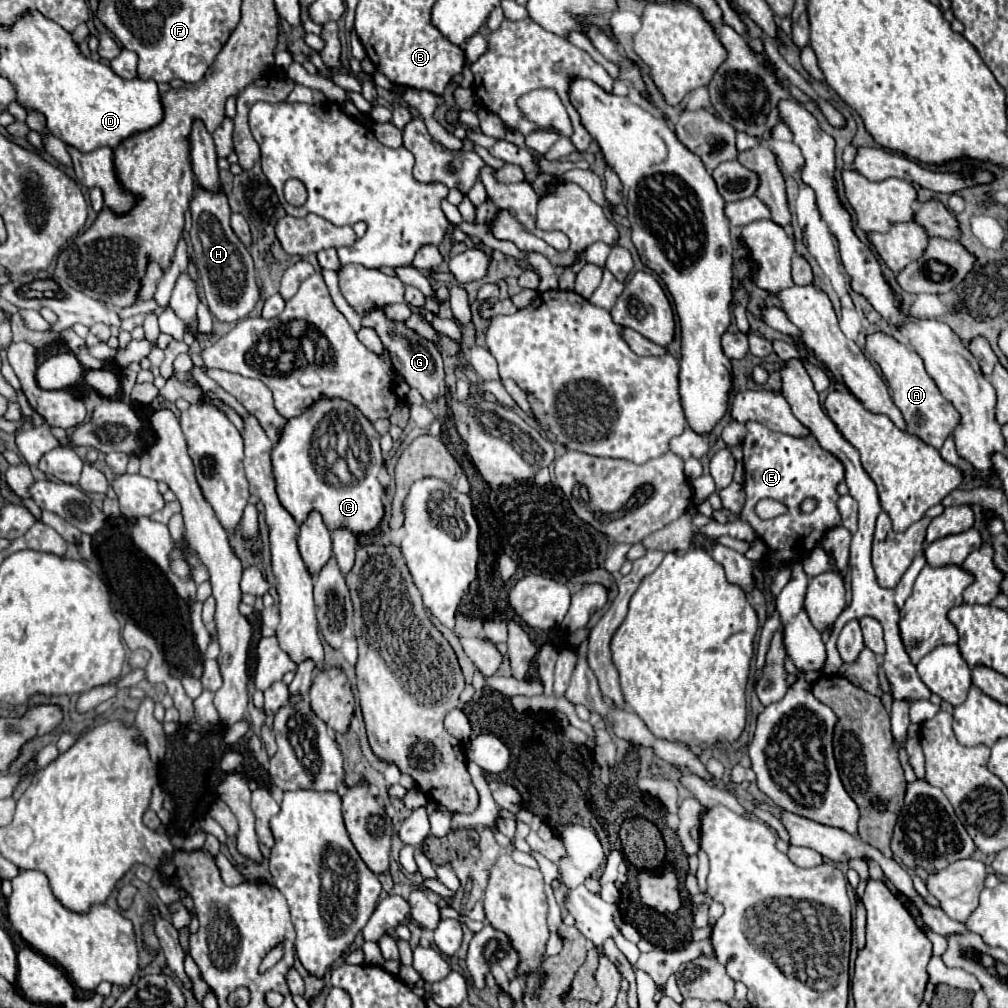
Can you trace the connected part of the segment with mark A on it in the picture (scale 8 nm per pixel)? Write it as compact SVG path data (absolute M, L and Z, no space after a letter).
M882 333L868 335L866 351L880 365L880 369L882 369L886 381L888 381L888 387L892 391L892 399L894 399L896 407L902 411L902 415L906 419L908 433L920 437L926 445L932 445L934 449L940 449L944 445L946 437L952 435L954 429L960 425L960 413L954 409L954 405L948 399L942 397L938 385L926 373L924 361L920 359L920 355L910 351L908 347L904 347L896 339L892 339L888 335L882 335Z

